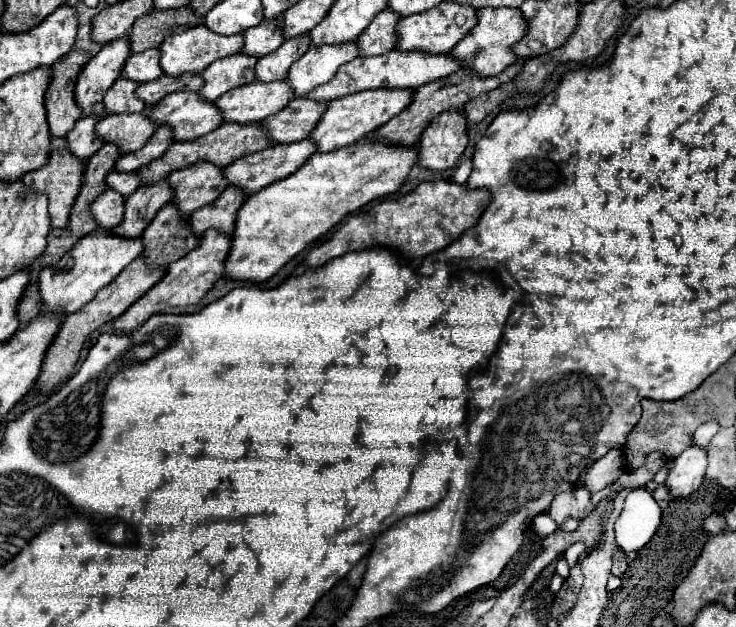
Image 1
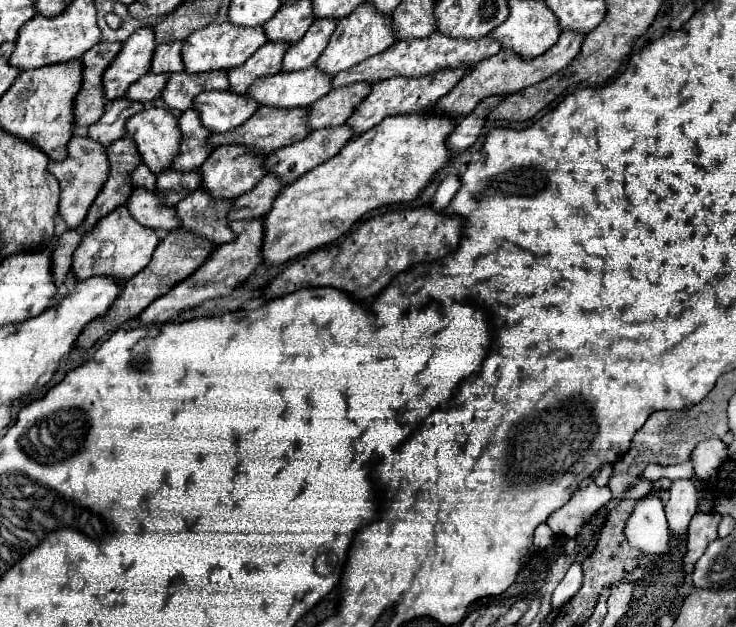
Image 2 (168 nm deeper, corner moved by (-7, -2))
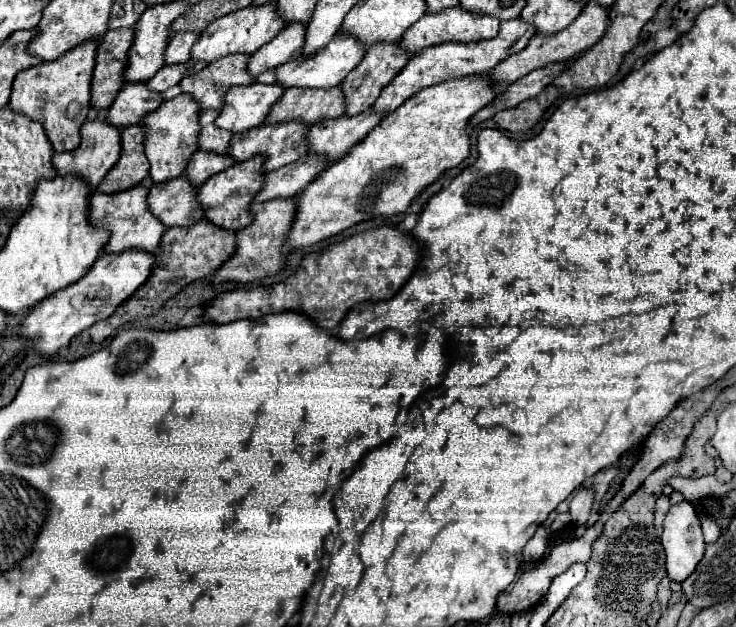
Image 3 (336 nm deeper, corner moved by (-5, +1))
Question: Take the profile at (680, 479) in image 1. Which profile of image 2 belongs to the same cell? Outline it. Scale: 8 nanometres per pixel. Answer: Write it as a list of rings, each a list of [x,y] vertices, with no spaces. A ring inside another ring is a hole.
[[[681,478],[673,480],[669,488],[669,502],[665,504],[665,514],[669,522],[669,530],[683,538],[689,526],[689,520],[693,518],[697,510],[697,500],[699,500],[699,490],[691,478]]]

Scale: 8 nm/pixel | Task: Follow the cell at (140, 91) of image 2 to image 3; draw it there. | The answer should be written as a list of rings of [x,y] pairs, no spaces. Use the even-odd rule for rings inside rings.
[[[191,59],[191,61],[187,61],[187,63],[179,63],[179,65],[165,65],[163,69],[159,69],[159,71],[155,73],[155,77],[151,77],[151,79],[147,81],[147,85],[149,85],[149,89],[163,93],[165,89],[177,85],[185,75],[195,73],[195,71],[199,71],[199,69],[203,69],[203,67],[205,67],[205,63],[195,61],[195,59]]]

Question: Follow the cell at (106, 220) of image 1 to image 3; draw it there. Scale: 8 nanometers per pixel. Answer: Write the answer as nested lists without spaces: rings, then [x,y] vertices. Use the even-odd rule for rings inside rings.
[[[185,175],[177,177],[177,179],[171,179],[171,181],[165,181],[165,183],[155,183],[151,187],[151,193],[149,193],[149,209],[153,211],[153,215],[165,225],[165,227],[189,227],[197,221],[203,219],[203,209],[201,205],[197,203],[197,185],[189,183],[189,179]]]

